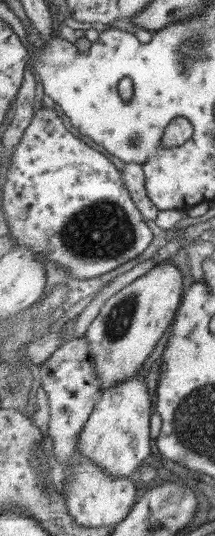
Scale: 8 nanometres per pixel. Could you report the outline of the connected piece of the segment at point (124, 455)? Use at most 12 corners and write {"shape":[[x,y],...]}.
{"shape":[[141,373],[103,391],[78,450],[136,478],[151,456]]}

